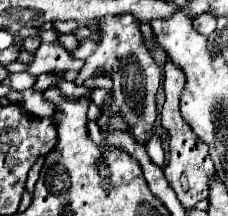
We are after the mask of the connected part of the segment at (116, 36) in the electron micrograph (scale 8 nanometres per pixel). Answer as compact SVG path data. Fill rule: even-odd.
M107 16L107 20L99 20L101 28L101 40L97 50L85 60L83 70L77 76L75 84L83 84L87 78L95 74L99 66L103 66L105 74L113 78L113 110L103 110L103 118L99 122L101 128L105 128L105 118L111 114L119 114L131 128L131 134L135 140L145 142L153 134L153 122L155 122L155 94L161 82L161 68L151 58L149 50L143 44L139 22L133 16Z

